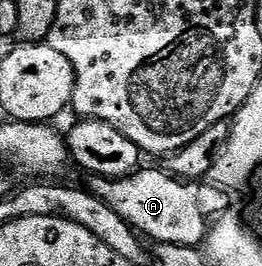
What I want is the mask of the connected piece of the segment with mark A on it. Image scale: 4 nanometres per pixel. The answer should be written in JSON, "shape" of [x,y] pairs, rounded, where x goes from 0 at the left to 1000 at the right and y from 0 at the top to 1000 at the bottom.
{"shape":[[[527,635],[519,654],[489,654],[481,669],[359,665],[347,711],[412,774],[439,782],[439,797],[469,812],[527,883],[584,895],[588,914],[763,929],[790,891],[790,831],[740,703],[626,635],[553,635]]]}

